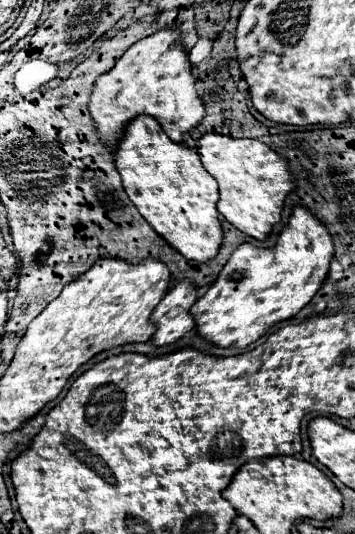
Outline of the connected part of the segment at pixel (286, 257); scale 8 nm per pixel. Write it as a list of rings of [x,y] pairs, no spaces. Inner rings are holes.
[[[296,207],[272,251],[250,243],[240,245],[214,285],[192,305],[198,335],[218,347],[248,347],[270,327],[294,317],[308,305],[324,283],[332,257],[334,243],[328,229],[308,209]]]

